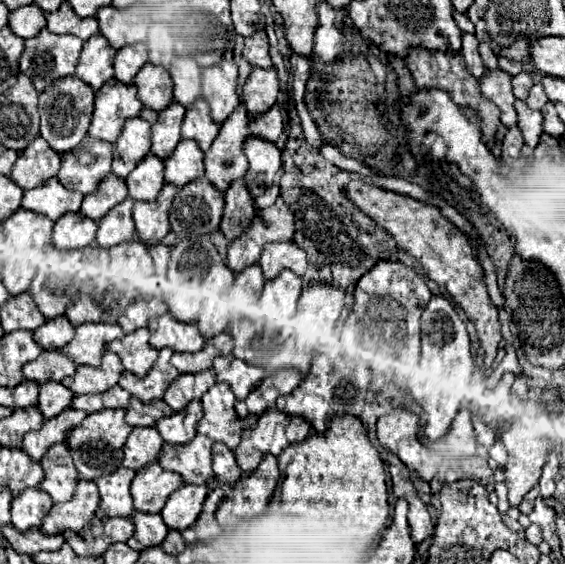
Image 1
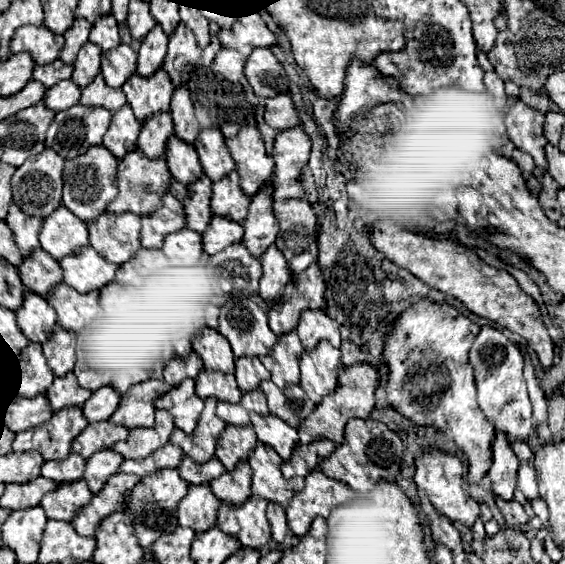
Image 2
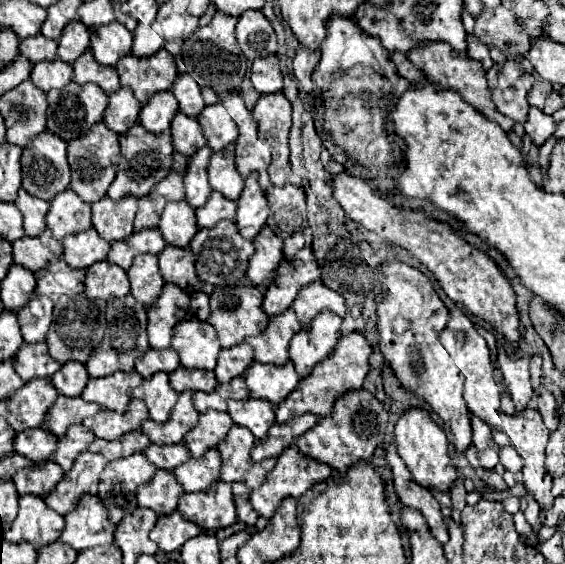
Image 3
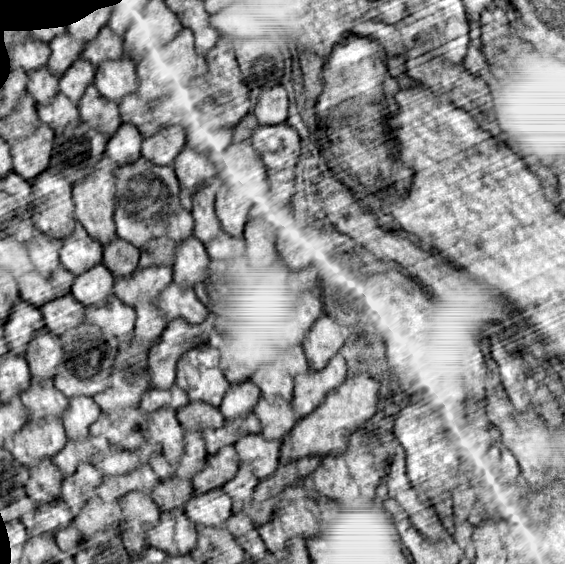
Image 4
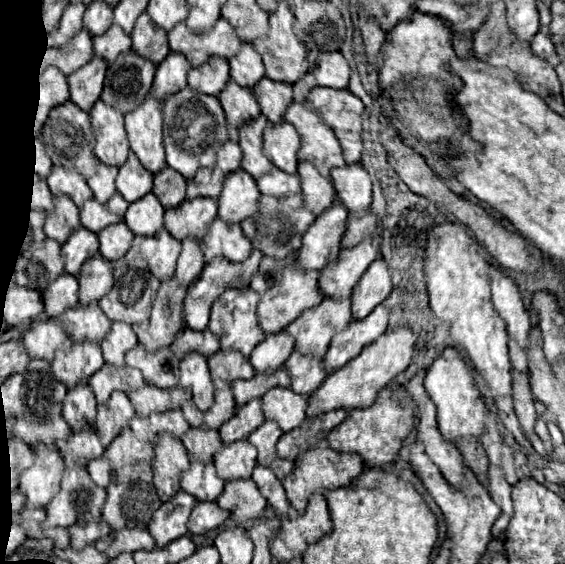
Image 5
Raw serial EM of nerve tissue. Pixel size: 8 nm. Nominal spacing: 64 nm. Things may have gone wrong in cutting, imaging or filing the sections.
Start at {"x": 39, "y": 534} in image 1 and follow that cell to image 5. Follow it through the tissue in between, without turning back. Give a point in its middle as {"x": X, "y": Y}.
{"x": 83, "y": 563}

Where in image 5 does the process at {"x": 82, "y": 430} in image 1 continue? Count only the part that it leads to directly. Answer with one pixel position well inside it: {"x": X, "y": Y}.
{"x": 170, "y": 458}

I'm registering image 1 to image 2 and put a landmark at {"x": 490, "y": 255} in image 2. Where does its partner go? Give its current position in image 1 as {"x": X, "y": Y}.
{"x": 448, "y": 210}

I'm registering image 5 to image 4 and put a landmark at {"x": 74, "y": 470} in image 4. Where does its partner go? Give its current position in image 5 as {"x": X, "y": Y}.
{"x": 108, "y": 395}

